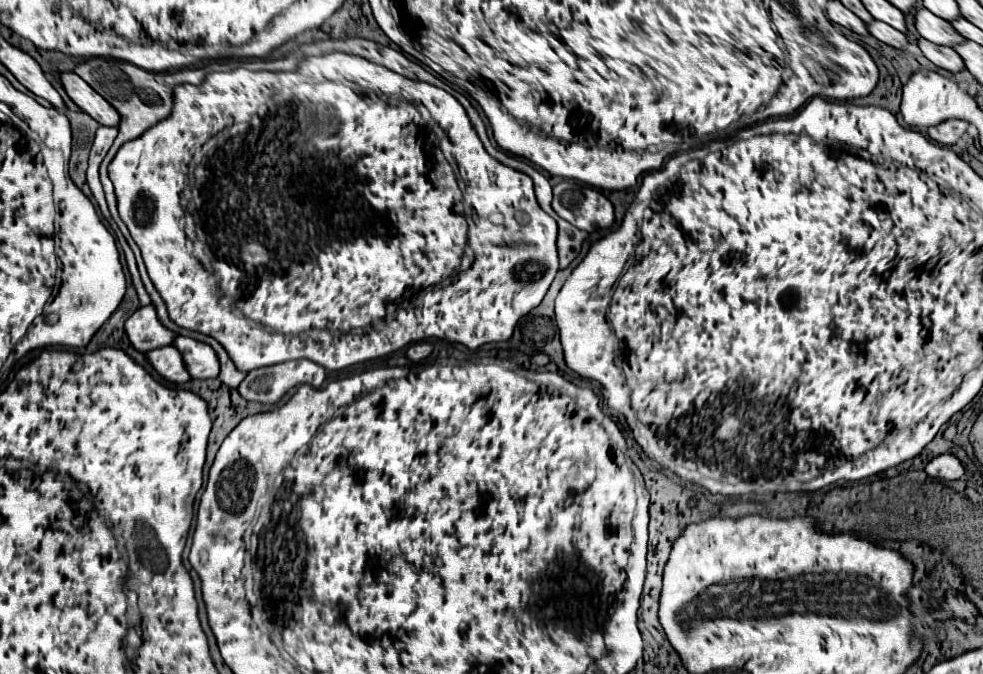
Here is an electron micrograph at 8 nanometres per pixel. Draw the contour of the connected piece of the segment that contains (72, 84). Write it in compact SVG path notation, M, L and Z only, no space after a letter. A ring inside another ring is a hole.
M63 72L61 82L63 82L67 96L83 112L87 112L93 120L97 120L103 126L117 126L119 124L119 114L115 112L115 108L103 96L99 96L89 84L85 84L85 80L79 78L75 72Z

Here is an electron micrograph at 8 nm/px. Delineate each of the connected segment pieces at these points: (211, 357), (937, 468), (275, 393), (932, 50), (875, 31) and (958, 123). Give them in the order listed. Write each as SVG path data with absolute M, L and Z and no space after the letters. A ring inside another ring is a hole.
M177 336L173 346L181 352L183 364L191 378L217 378L219 360L209 344L191 340L187 336Z
M941 454L935 456L927 466L925 472L933 478L941 478L941 480L959 480L965 476L965 466L961 464L961 460L953 454Z
M295 360L287 364L277 364L275 368L249 372L245 380L237 386L237 392L247 402L275 404L287 392L303 384L319 388L325 382L325 376L327 372L325 368L319 368L319 364L311 364L311 360Z
M919 38L919 48L921 48L921 52L923 52L935 66L945 68L945 70L949 70L949 72L959 72L959 70L963 70L963 60L961 60L961 56L959 56L953 48L933 44L933 42L925 40L925 38Z
M873 20L867 24L867 30L871 36L875 36L877 40L893 46L893 48L903 48L907 44L907 38L905 34L901 34L899 30L895 30L893 26L885 24L885 22L879 22L879 20Z
M945 120L937 126L931 126L927 128L927 134L931 140L935 140L937 144L943 144L943 146L951 146L955 144L967 130L967 122L965 120Z

